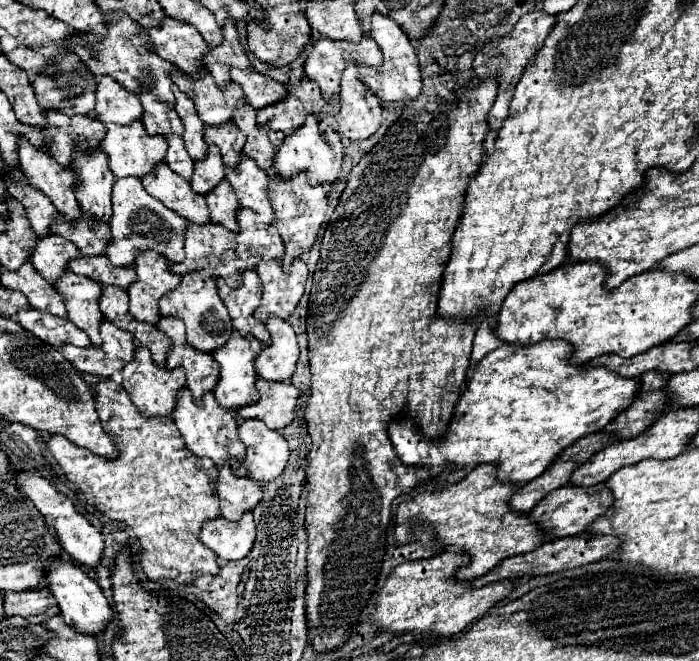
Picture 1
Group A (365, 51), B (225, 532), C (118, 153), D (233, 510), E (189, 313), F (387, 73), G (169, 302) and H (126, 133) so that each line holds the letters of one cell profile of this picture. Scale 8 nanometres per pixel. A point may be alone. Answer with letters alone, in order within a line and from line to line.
A
B
C H
D
E G
F

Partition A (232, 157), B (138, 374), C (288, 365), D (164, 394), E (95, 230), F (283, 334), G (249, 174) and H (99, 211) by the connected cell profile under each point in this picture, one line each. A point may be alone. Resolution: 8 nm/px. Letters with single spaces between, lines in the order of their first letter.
A
B D
C F
E
G
H

